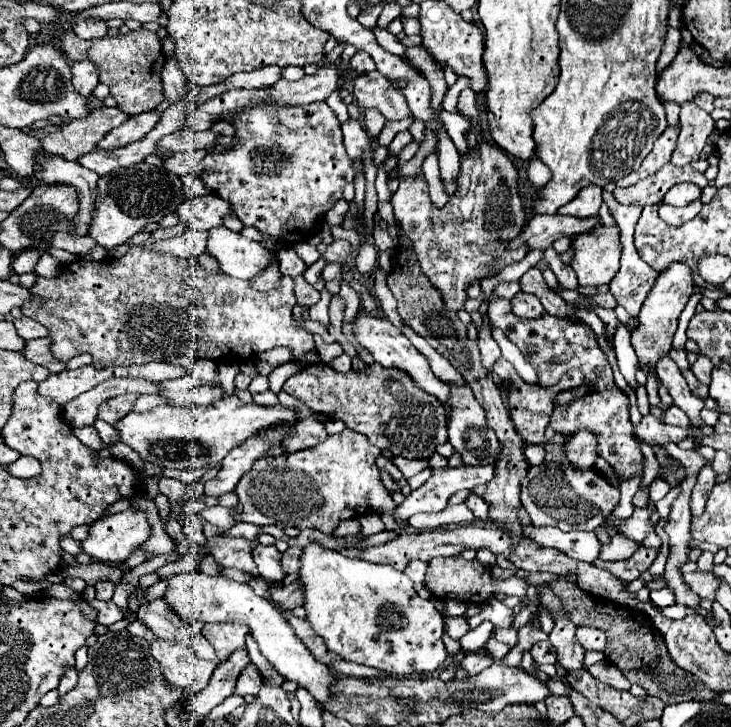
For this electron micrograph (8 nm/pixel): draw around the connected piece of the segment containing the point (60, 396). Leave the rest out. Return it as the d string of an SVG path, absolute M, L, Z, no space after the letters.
M92 365L80 367L76 371L62 371L56 375L50 375L46 381L40 383L38 393L44 397L54 399L60 405L66 405L80 393L86 393L94 389L98 383L110 379L110 377L142 377L144 375L138 371L138 367L104 367L104 369L94 369Z

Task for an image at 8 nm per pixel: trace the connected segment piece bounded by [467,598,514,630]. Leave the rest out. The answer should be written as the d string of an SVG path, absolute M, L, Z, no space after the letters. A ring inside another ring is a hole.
M492 598L482 605L480 613L467 619L470 630L481 624L484 619L488 619L494 627L510 627L514 621L514 611L496 598Z

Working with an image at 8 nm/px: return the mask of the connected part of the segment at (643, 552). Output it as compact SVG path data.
M638 545L638 549L634 551L634 555L626 561L618 561L618 563L604 563L604 561L594 561L596 567L604 567L606 571L614 573L616 577L624 579L624 581L634 581L638 579L644 571L650 569L650 565L654 563L654 559L660 555L660 549L648 549L644 545Z

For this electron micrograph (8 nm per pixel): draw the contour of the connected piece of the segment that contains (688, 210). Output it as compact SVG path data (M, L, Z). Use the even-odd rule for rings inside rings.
M692 201L684 207L672 207L672 205L660 205L660 219L668 225L674 225L674 227L680 227L684 225L686 221L694 219L698 215L698 211L702 209L702 203L700 201Z

